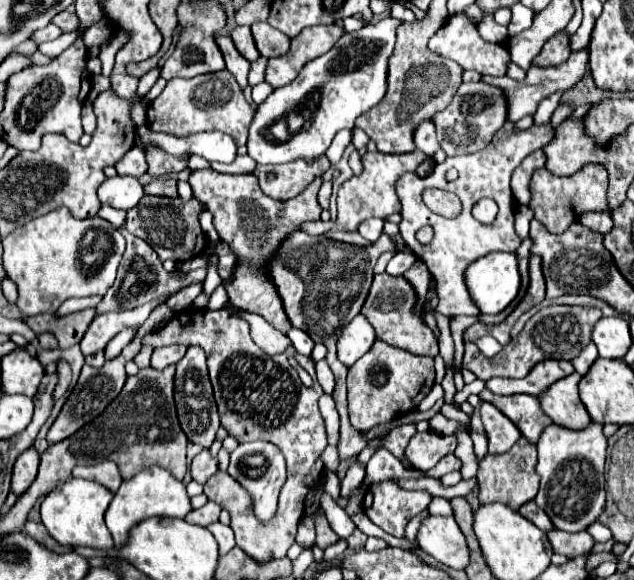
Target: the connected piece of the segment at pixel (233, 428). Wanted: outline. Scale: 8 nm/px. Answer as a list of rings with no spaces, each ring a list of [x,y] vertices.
[[[195,309],[185,313],[175,313],[161,329],[147,333],[141,339],[141,345],[165,347],[169,343],[181,343],[185,347],[201,347],[207,355],[209,379],[213,383],[215,401],[221,415],[221,425],[233,437],[259,437],[275,443],[287,459],[287,483],[281,489],[277,513],[267,523],[259,523],[253,511],[253,497],[227,472],[217,471],[205,483],[207,499],[219,503],[231,513],[231,529],[235,531],[237,545],[247,551],[257,561],[281,559],[287,555],[287,549],[295,541],[297,525],[305,511],[307,493],[319,485],[323,475],[321,453],[327,447],[325,423],[317,407],[317,399],[323,389],[315,379],[315,361],[311,357],[295,355],[299,367],[303,367],[313,377],[313,387],[307,389],[297,369],[287,361],[287,355],[267,355],[259,349],[251,335],[249,325],[235,315],[229,315],[225,309]]]

